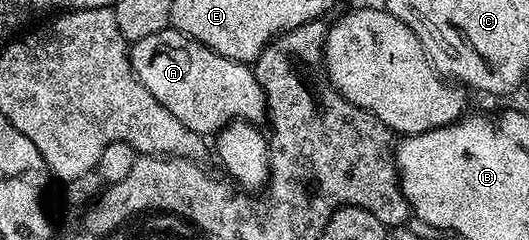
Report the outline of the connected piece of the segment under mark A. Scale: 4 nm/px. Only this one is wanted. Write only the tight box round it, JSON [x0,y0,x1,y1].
[130,29,267,137]

